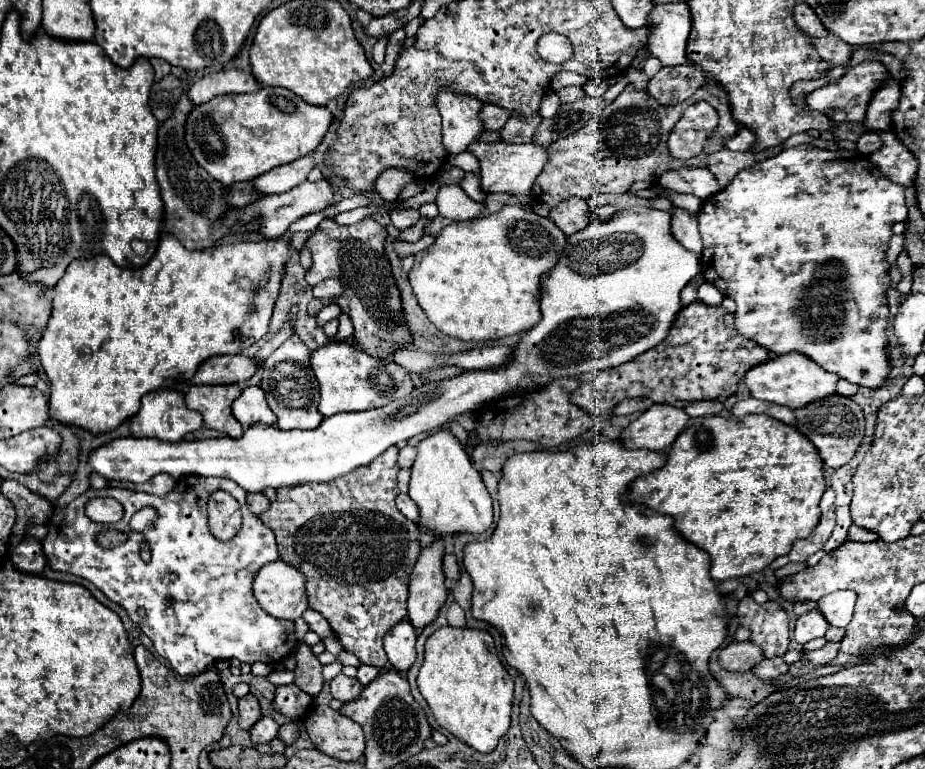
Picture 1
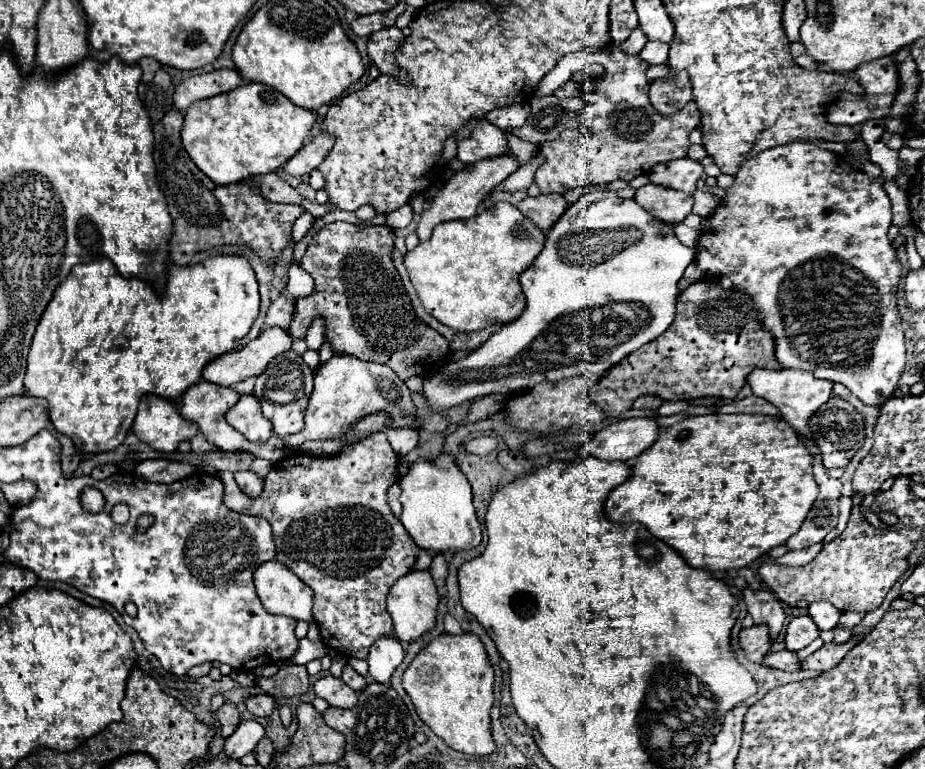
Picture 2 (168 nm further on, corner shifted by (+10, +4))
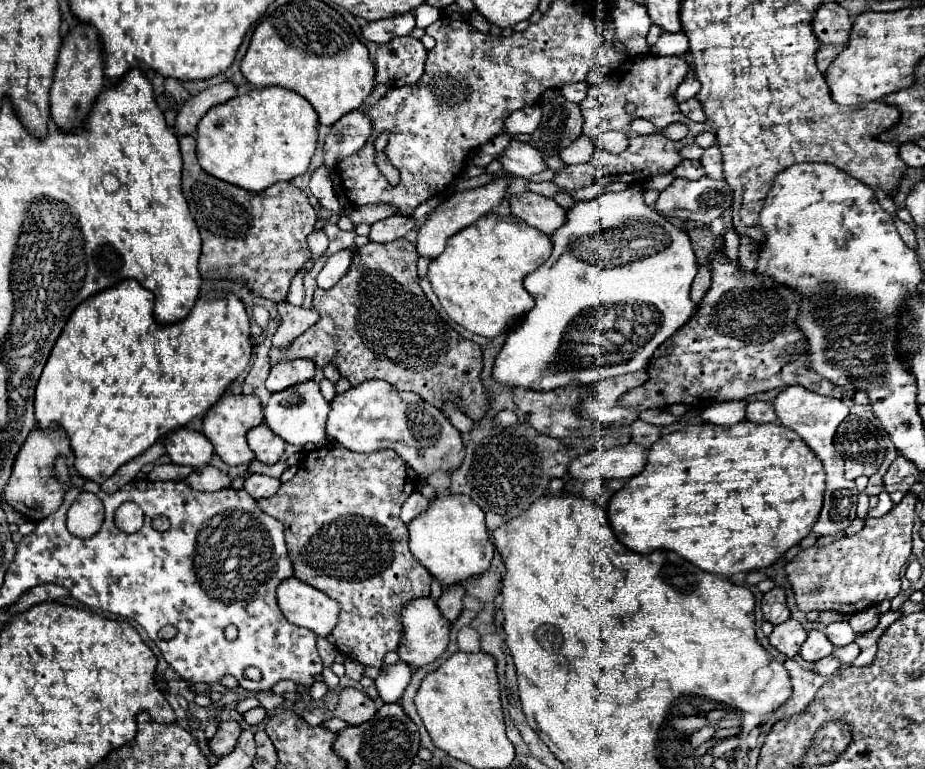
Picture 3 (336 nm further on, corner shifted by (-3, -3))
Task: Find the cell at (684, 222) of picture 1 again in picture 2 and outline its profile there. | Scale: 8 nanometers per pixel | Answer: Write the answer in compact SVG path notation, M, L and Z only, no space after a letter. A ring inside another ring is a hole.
M645 184L637 190L635 202L643 206L651 216L667 222L667 224L679 224L683 222L693 208L693 196L687 192L673 190L663 184Z

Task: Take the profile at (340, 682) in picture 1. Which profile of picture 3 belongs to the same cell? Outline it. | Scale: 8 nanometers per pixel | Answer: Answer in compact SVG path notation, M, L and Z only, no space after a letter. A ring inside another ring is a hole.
M346 687L338 695L338 705L334 709L334 717L350 723L360 725L368 721L376 713L376 703L362 691Z

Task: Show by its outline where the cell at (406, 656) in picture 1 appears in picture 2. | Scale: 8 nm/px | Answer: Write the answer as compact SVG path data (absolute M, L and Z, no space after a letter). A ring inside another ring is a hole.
M383 636L381 640L377 640L377 644L373 644L373 648L369 650L369 676L373 682L379 684L387 684L391 674L395 672L395 668L403 662L403 648L399 644L399 640Z

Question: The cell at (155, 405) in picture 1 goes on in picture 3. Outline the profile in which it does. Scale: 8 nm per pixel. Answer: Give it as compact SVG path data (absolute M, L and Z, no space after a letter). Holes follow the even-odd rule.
M180 427L166 437L162 437L162 443L166 447L168 457L176 465L192 465L192 467L204 467L208 465L214 447L212 443L198 431Z

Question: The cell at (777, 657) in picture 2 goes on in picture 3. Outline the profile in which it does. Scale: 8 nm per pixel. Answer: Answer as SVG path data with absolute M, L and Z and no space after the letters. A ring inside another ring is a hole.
M828 655L828 657L824 657L824 659L818 659L818 661L814 661L814 673L816 675L824 675L824 677L830 677L830 675L834 675L836 671L838 671L838 667L840 667L840 663L832 657L832 655Z

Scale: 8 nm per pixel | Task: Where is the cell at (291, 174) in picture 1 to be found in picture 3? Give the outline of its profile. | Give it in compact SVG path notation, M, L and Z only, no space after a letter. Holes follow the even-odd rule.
M350 111L332 125L324 141L324 167L336 169L338 163L356 153L370 137L372 123L362 111Z

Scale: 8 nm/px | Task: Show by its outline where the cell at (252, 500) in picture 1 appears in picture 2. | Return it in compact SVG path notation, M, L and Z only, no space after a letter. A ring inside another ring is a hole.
M251 470L235 472L235 480L237 480L239 488L241 488L247 496L251 496L251 498L257 498L257 496L261 494L261 490L263 490L263 478L257 476L257 474L251 472Z

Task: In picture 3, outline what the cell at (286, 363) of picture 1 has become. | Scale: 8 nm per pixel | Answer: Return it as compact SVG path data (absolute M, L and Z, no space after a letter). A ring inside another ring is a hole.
M314 379L306 381L306 383L300 383L300 385L294 385L294 387L288 387L286 391L278 391L278 393L272 393L266 409L264 409L264 421L266 425L276 433L280 435L286 443L290 445L316 445L316 447L322 447L328 443L326 439L326 419L328 419L328 401L322 397L320 389L318 389L318 383Z

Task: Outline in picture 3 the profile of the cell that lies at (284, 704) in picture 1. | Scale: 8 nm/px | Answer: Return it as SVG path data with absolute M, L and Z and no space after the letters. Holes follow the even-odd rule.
M262 707L250 709L250 711L244 713L244 719L246 719L246 723L250 723L250 725L260 725L260 723L266 719L266 709L262 709Z

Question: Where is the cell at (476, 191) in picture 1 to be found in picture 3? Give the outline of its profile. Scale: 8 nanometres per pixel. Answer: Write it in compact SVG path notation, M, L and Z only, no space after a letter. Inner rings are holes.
M512 139L510 145L504 149L502 155L496 157L502 163L504 173L510 173L514 177L532 177L534 173L540 173L546 169L542 161L542 153L518 139Z

